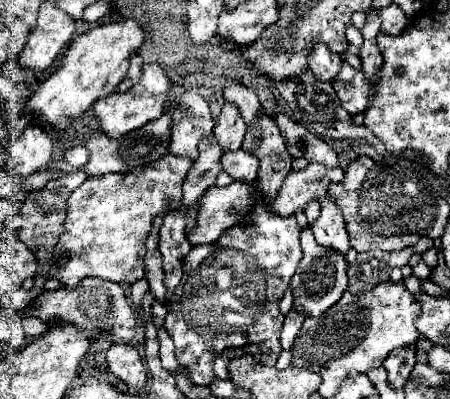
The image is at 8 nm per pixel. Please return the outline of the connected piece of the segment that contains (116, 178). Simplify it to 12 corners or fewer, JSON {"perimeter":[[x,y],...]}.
{"perimeter":[[191,160],[87,178],[39,274],[145,278],[153,222],[183,210]]}

